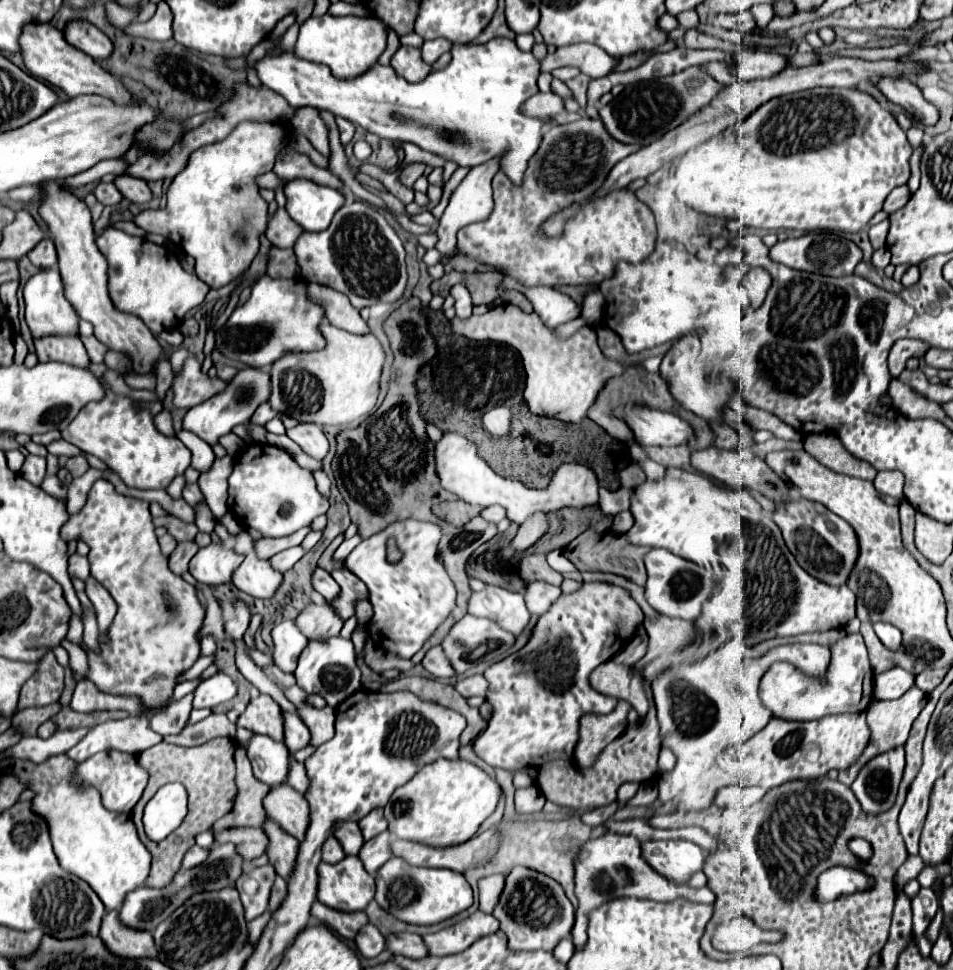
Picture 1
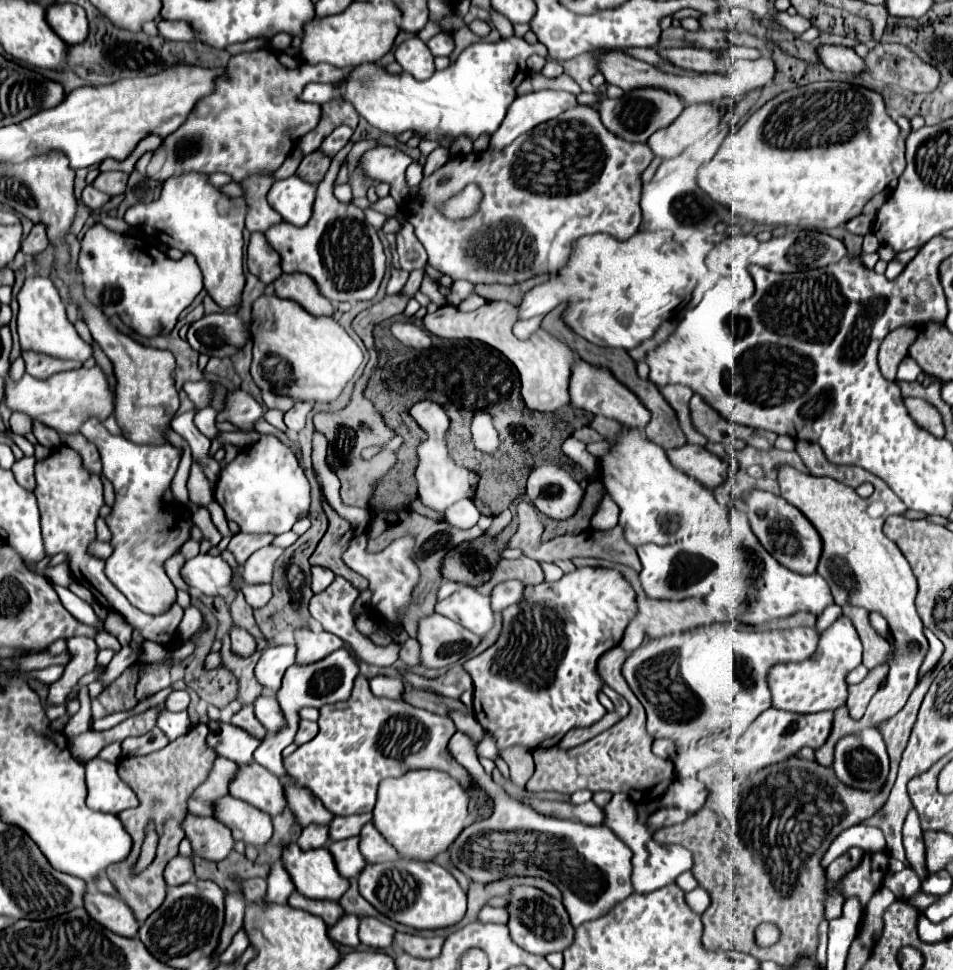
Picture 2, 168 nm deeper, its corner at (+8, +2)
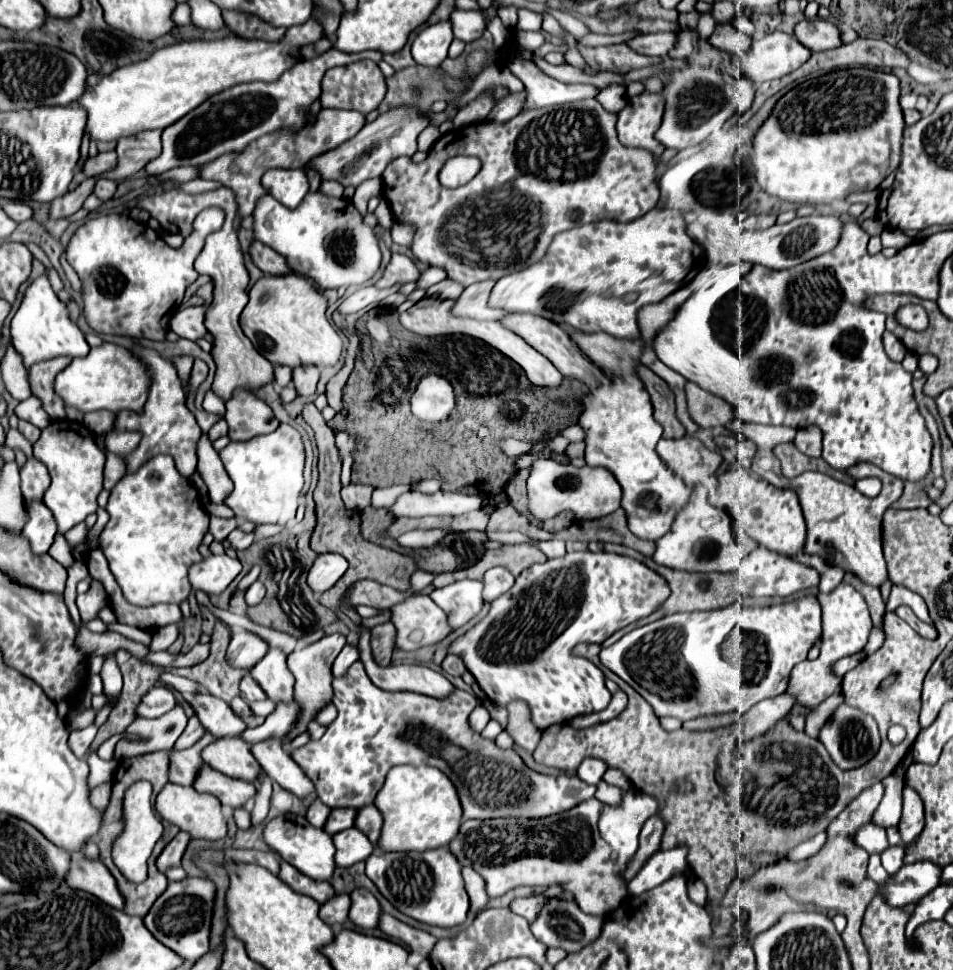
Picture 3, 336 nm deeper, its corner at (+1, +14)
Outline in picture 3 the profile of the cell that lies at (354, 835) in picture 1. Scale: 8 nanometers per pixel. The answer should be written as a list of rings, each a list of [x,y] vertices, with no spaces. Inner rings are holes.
[[[261,742],[261,746],[253,746],[253,756],[269,778],[279,782],[285,790],[291,790],[297,798],[315,794],[315,784],[303,772],[303,768],[293,762],[281,742]]]

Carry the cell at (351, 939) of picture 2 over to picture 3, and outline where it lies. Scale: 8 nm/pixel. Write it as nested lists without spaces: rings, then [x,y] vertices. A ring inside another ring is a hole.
[[[339,894],[339,896],[333,896],[333,902],[325,902],[321,906],[319,916],[329,926],[345,924],[349,920],[349,908],[351,908],[351,898],[347,894]]]

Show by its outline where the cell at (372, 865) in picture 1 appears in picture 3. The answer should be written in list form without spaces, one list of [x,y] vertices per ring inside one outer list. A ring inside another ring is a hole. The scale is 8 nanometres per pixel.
[[[357,828],[337,832],[337,836],[333,836],[333,842],[337,848],[337,852],[335,852],[337,866],[345,866],[345,868],[353,866],[353,864],[365,860],[373,852],[373,846],[369,844],[367,836]]]

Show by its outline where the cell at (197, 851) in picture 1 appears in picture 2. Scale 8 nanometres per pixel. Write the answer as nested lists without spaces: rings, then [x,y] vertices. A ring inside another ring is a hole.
[[[182,856],[172,858],[168,862],[166,870],[164,870],[164,880],[166,880],[168,886],[180,886],[180,884],[186,884],[186,882],[192,882],[194,880],[192,860],[182,858]]]

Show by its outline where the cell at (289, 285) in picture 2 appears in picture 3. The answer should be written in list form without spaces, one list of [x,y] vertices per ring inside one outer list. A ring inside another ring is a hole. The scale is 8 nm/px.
[[[253,242],[251,246],[251,256],[253,256],[253,262],[257,264],[259,270],[263,270],[265,274],[271,274],[271,276],[287,276],[291,274],[293,270],[289,268],[287,260],[277,254],[275,250],[271,250],[269,246],[261,244],[261,242]]]

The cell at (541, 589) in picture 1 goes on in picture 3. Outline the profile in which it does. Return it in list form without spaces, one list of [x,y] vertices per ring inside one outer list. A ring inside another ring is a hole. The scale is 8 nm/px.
[[[497,566],[497,568],[491,568],[485,576],[483,576],[483,600],[485,602],[493,602],[495,598],[499,598],[501,594],[505,594],[511,586],[513,586],[513,574],[503,568],[503,566]]]

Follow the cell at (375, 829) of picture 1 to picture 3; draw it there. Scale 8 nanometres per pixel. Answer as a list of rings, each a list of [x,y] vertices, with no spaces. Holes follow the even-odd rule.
[[[337,808],[331,812],[329,816],[329,822],[325,824],[325,832],[329,832],[331,836],[341,832],[341,830],[347,830],[355,824],[355,816],[357,816],[357,810],[355,808]]]

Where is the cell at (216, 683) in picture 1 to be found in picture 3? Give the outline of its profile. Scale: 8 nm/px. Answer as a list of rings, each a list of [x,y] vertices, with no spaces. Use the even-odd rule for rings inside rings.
[[[155,686],[141,700],[141,710],[137,710],[137,716],[147,716],[147,718],[163,716],[165,712],[173,710],[175,706],[177,706],[177,700],[175,700],[173,690],[167,686]]]

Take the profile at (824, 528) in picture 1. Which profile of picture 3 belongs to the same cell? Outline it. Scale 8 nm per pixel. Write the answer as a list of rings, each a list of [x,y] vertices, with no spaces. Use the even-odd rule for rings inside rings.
[[[739,468],[719,476],[719,486],[713,504],[717,508],[727,510],[735,526],[739,526],[757,544],[783,556],[797,556],[803,552],[807,540],[807,524],[803,520],[797,494],[793,490],[777,488],[765,480],[749,476],[745,468]]]

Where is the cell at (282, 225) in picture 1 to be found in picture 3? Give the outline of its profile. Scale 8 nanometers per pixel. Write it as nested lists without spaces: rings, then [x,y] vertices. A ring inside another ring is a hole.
[[[321,110],[317,114],[317,122],[313,126],[305,126],[301,134],[267,134],[265,138],[259,138],[245,150],[245,154],[225,154],[225,158],[217,158],[217,162],[209,162],[209,166],[201,166],[201,178],[207,180],[219,180],[223,186],[229,186],[237,194],[239,202],[239,214],[251,216],[257,200],[267,194],[265,188],[261,188],[261,176],[271,168],[303,168],[305,160],[309,162],[315,156],[321,156],[337,146],[341,146],[345,140],[353,138],[361,126],[365,124],[365,116],[355,110]]]

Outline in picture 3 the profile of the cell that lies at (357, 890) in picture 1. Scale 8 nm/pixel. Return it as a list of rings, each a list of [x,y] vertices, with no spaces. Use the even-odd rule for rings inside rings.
[[[295,816],[273,818],[265,826],[263,838],[271,850],[275,850],[291,866],[297,866],[297,870],[301,870],[305,876],[315,878],[315,880],[329,880],[333,876],[333,872],[335,872],[333,838],[325,830],[317,830],[317,828],[309,826],[309,822],[305,818],[295,818]]]

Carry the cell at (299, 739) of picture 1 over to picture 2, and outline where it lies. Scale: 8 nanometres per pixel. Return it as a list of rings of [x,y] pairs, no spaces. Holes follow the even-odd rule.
[[[258,696],[252,704],[254,708],[254,716],[260,720],[260,724],[268,730],[268,732],[278,732],[280,728],[284,728],[284,716],[280,712],[280,706],[276,702],[276,698],[270,696]]]

